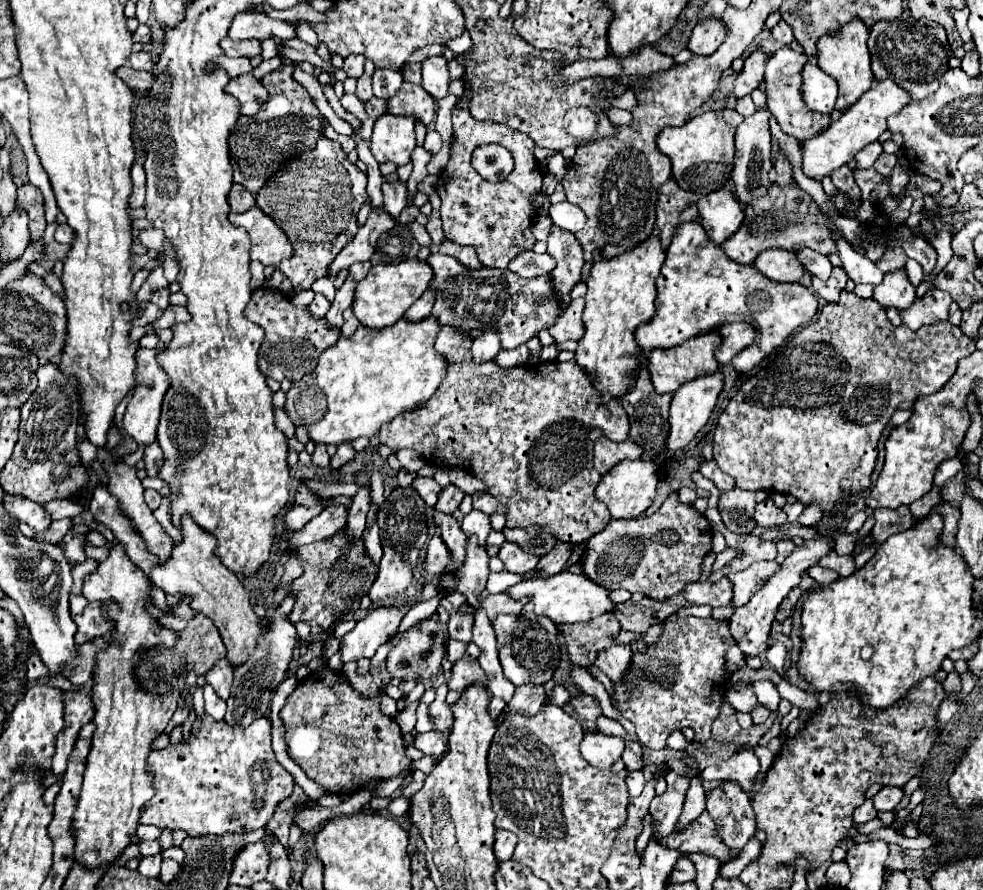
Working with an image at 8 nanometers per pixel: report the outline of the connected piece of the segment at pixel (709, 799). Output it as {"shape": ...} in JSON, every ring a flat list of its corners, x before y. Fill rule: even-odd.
{"shape":[[724,781,722,785,706,791,706,809,720,825,718,835,736,853,756,833,756,815,752,801,738,781]]}

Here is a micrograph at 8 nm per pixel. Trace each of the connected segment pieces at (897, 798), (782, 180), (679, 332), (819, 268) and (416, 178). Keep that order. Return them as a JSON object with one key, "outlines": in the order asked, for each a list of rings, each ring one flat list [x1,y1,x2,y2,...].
{"outlines":[[[882,787,874,797,874,807,878,811,894,811,896,805,902,801,904,797,904,791,900,787]],[[782,149,778,151,774,169,776,169,776,183,778,185,796,185,796,181,792,177,792,163,790,163,788,155]],[[698,221,676,229,676,237,666,251,660,277,656,281,656,315,634,331,636,345,650,353,654,349,670,349,684,341,716,331,724,323,746,321,758,329,754,343,732,359,738,373,752,371,762,359,776,351,788,335,806,325,818,311,816,297,802,287,768,281,754,265,740,265,728,259,722,249,706,235]],[[800,249,796,251,796,257,798,261,816,277,824,279,824,277,830,277,830,271,832,271,832,265,828,261,828,257,812,251,812,249]],[[416,147,414,153,412,153,414,171,412,171,410,179,406,181,406,187,408,187,408,203,406,203,406,205,408,205,408,207,412,205,414,195,418,193,418,185,430,175,430,173,428,173,428,163,432,161,432,157,434,157,434,153,430,153,430,151,422,149,422,147]]]}

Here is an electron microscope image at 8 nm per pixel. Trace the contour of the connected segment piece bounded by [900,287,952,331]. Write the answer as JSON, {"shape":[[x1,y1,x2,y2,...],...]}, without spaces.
{"shape":[[932,287,926,291,924,297,916,297,916,301,900,311,902,323,910,329,920,329,922,325,930,325,932,321,940,321,940,319,948,319,948,307,950,307,950,297,948,293]]}

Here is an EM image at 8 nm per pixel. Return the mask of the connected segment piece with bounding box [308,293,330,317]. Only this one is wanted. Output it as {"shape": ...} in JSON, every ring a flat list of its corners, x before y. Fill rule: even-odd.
{"shape":[[318,293,318,295,314,297,314,301,308,305,308,309,310,309,312,313,320,313,320,317,324,317,324,313,328,313,328,305,330,305,330,301,328,301,322,293]]}

